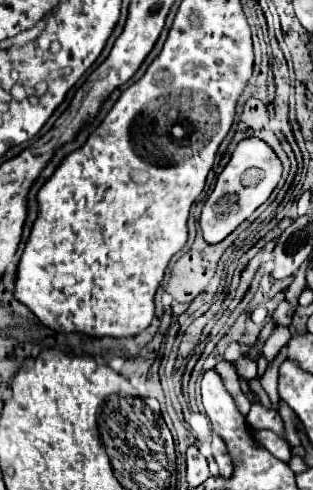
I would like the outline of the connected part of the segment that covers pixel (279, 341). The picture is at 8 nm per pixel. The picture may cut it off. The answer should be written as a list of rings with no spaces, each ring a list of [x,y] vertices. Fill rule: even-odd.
[[[276,326],[276,328],[274,328],[274,332],[270,334],[270,338],[266,340],[264,350],[262,350],[262,356],[266,358],[266,366],[272,366],[272,362],[276,360],[276,356],[278,356],[280,350],[288,344],[290,338],[292,338],[292,336],[290,336],[290,332],[288,332],[286,326]]]

